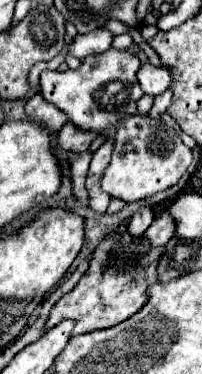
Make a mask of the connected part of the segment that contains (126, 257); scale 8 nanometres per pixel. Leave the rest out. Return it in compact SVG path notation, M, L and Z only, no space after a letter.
M128 233L120 237L108 235L96 247L92 255L92 263L78 281L78 285L52 307L50 317L46 321L46 331L66 319L72 319L76 321L72 329L72 337L76 337L76 335L108 329L126 321L148 301L146 289L158 279L156 267L162 253L164 249L152 249L144 237L130 237Z

